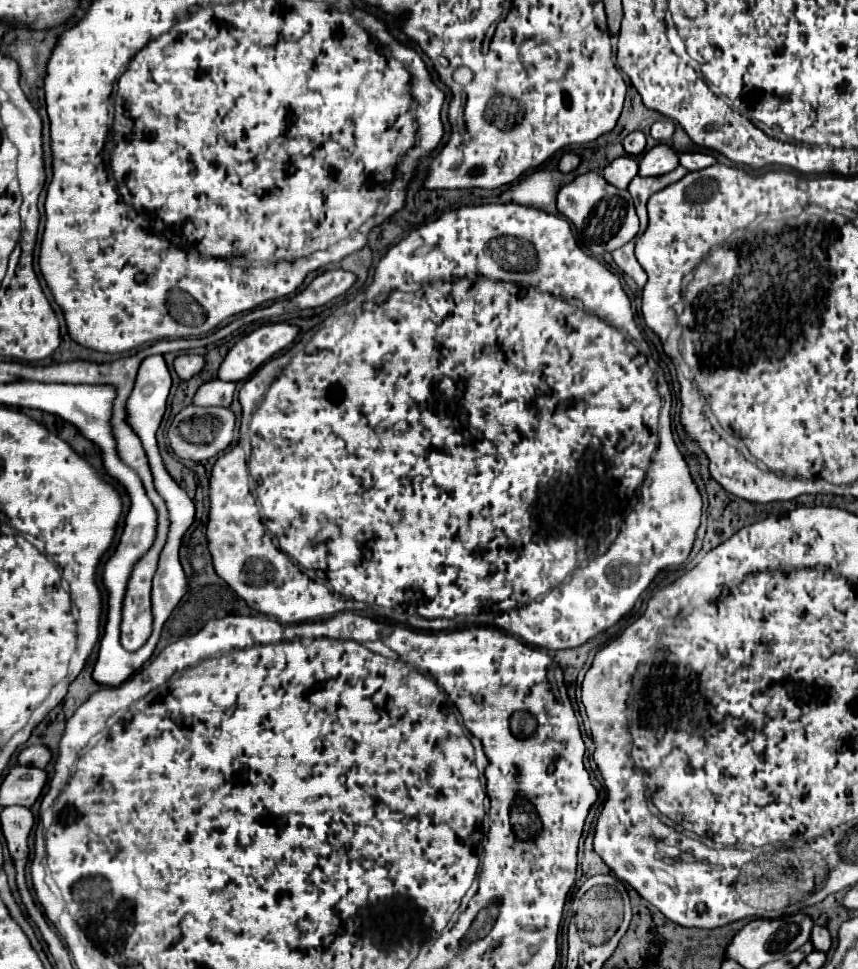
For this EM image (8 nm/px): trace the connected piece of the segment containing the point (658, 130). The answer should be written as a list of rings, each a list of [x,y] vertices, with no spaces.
[[[658,120],[658,122],[654,122],[650,134],[652,134],[652,138],[658,140],[658,142],[670,140],[672,134],[674,134],[674,124],[672,124],[672,120]]]

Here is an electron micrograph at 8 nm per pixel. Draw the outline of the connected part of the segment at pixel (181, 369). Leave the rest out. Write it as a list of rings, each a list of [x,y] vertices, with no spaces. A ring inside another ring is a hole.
[[[182,354],[174,360],[174,370],[182,380],[190,380],[204,368],[204,356],[198,354]]]

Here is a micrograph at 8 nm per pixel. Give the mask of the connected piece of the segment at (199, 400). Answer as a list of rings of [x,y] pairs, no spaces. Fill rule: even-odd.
[[[210,380],[200,386],[200,390],[194,396],[196,406],[230,406],[234,400],[234,382],[222,382],[222,380]]]

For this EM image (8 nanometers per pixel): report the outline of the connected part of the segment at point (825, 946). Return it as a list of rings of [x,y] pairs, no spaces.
[[[814,926],[814,930],[812,930],[812,942],[814,942],[816,950],[828,952],[830,946],[832,946],[832,936],[830,936],[830,932],[824,926]]]

